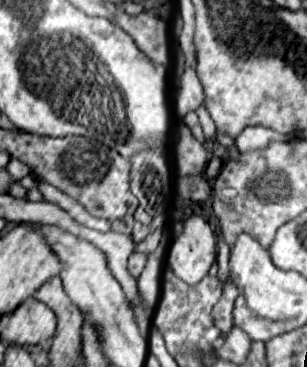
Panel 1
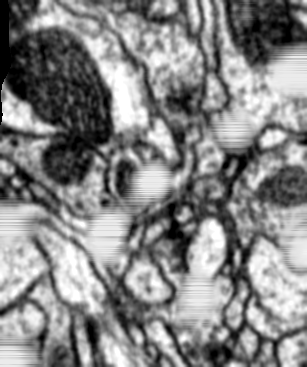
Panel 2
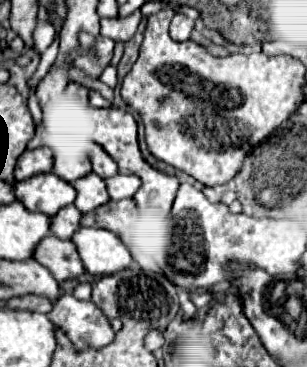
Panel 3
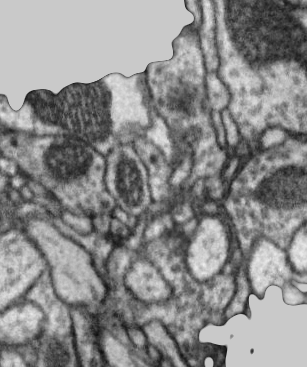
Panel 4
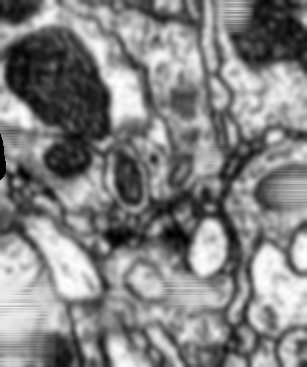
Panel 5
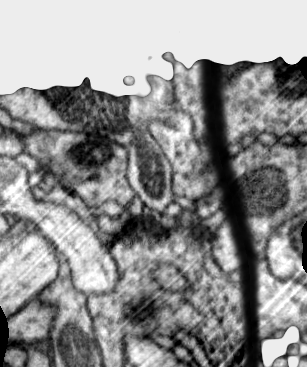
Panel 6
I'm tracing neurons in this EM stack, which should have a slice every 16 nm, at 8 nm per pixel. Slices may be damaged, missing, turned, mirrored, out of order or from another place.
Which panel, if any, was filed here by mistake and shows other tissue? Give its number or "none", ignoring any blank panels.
3

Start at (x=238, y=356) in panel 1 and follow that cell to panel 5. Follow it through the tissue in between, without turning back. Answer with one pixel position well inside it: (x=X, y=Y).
(x=247, y=340)

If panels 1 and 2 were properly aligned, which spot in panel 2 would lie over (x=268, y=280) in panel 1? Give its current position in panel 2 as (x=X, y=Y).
(x=281, y=280)

